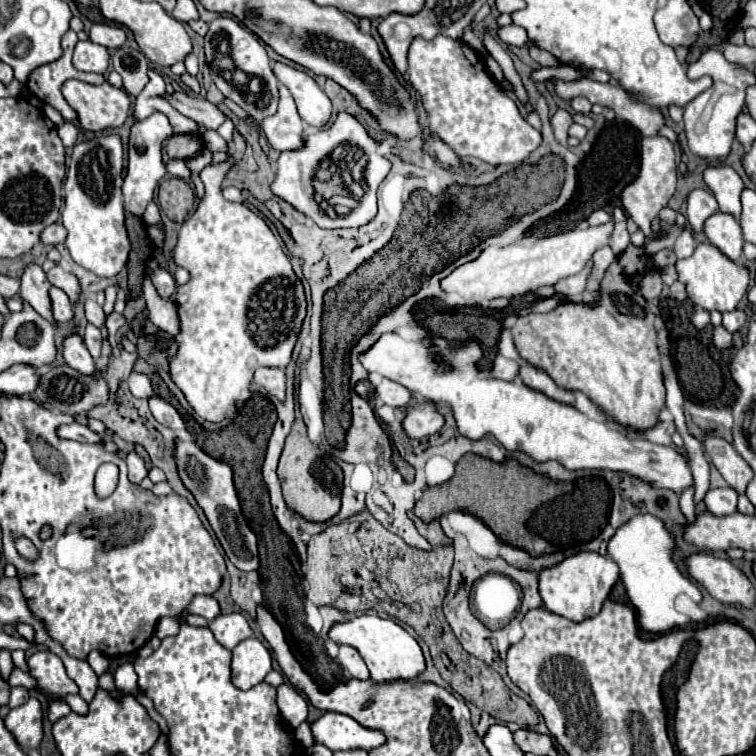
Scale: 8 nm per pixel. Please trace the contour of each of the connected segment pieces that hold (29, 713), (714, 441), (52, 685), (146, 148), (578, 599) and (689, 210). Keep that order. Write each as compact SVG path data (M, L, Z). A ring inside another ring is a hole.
M30 697L24 705L10 709L10 713L4 719L4 725L6 725L6 729L12 731L12 735L16 737L16 741L22 749L26 749L30 745L32 745L32 749L36 749L44 735L42 719L44 719L44 713L42 713L40 701L36 697Z
M706 437L704 449L714 463L714 467L720 471L720 475L726 479L726 483L736 489L736 493L744 493L750 479L754 477L754 471L750 465L736 453L732 443L720 439L720 437Z
M36 651L28 657L28 673L38 683L38 693L66 697L68 693L78 693L76 683L66 675L62 659L52 651Z
M154 113L148 119L134 123L130 131L130 145L128 145L128 169L122 185L122 195L124 195L124 207L132 215L142 217L146 205L154 197L154 189L158 181L166 175L166 167L162 163L162 143L172 137L172 127L168 119L162 113Z
M594 551L574 553L564 561L560 561L558 565L546 567L538 573L538 589L544 607L570 621L594 617L602 609L602 603L616 581L618 581L618 565L610 557L602 557L600 553Z
M694 189L690 195L688 195L688 201L686 201L686 217L688 217L688 223L692 225L694 231L702 231L702 225L704 221L716 213L718 209L718 203L714 199L712 193L704 191L704 189Z

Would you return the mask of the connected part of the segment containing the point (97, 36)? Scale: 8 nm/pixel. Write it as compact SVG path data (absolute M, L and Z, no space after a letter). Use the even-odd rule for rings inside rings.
M96 23L90 29L90 41L98 43L106 49L118 49L126 43L126 31L118 25L108 25L108 23Z

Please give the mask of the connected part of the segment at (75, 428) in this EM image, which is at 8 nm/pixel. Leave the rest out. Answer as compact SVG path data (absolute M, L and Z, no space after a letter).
M70 423L70 425L62 425L58 429L58 435L64 439L74 439L80 443L86 443L86 427L82 423Z

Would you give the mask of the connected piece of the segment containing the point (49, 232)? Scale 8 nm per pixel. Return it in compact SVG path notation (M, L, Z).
M60 221L48 225L40 235L40 241L44 245L58 245L58 243L64 243L64 239L66 239L66 229L64 229L64 225Z

